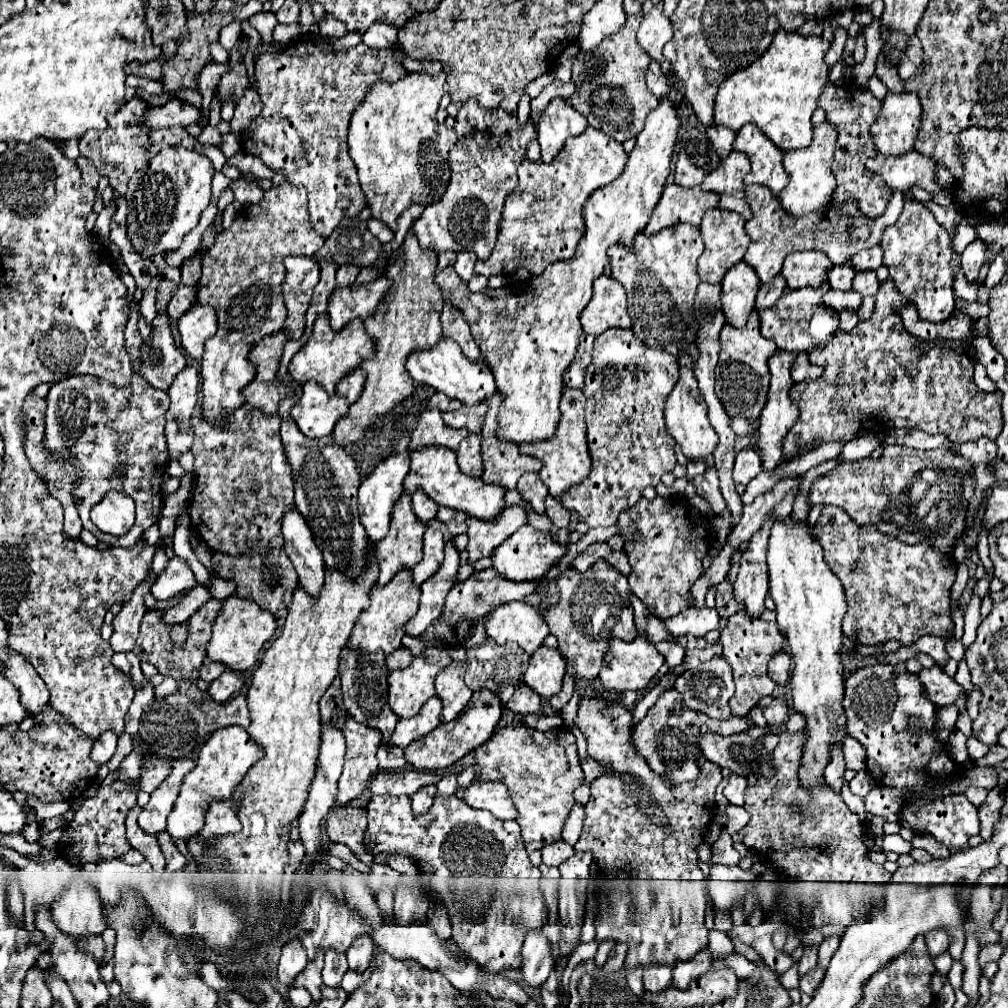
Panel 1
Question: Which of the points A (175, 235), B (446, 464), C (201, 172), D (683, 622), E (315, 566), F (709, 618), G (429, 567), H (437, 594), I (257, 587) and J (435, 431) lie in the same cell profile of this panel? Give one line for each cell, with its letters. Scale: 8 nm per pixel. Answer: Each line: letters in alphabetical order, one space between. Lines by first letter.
A C
B
D F
E
G
H
I
J

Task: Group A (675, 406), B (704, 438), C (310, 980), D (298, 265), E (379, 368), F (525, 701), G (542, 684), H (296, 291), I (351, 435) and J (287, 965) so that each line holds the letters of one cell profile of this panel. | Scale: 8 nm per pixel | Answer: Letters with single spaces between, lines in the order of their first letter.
A B
C
D H
E I
F
G
J

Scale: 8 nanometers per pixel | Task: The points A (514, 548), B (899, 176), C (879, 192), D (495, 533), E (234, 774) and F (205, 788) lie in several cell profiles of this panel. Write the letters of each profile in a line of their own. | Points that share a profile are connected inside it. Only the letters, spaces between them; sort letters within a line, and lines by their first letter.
A
B
C
D
E F

